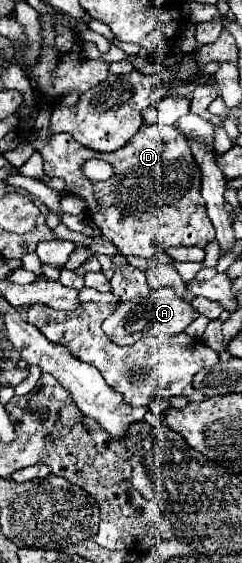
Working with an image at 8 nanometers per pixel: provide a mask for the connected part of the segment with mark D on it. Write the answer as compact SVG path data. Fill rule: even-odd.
M39 109L29 142L44 157L44 173L66 181L66 191L86 201L88 217L102 229L122 255L152 255L152 241L164 241L168 247L206 247L214 241L212 221L204 211L200 195L200 169L186 145L184 135L176 127L148 125L142 127L126 147L112 153L96 153L76 143L68 133L50 134L51 109ZM102 159L114 167L114 177L108 181L90 181L82 175L82 163Z

